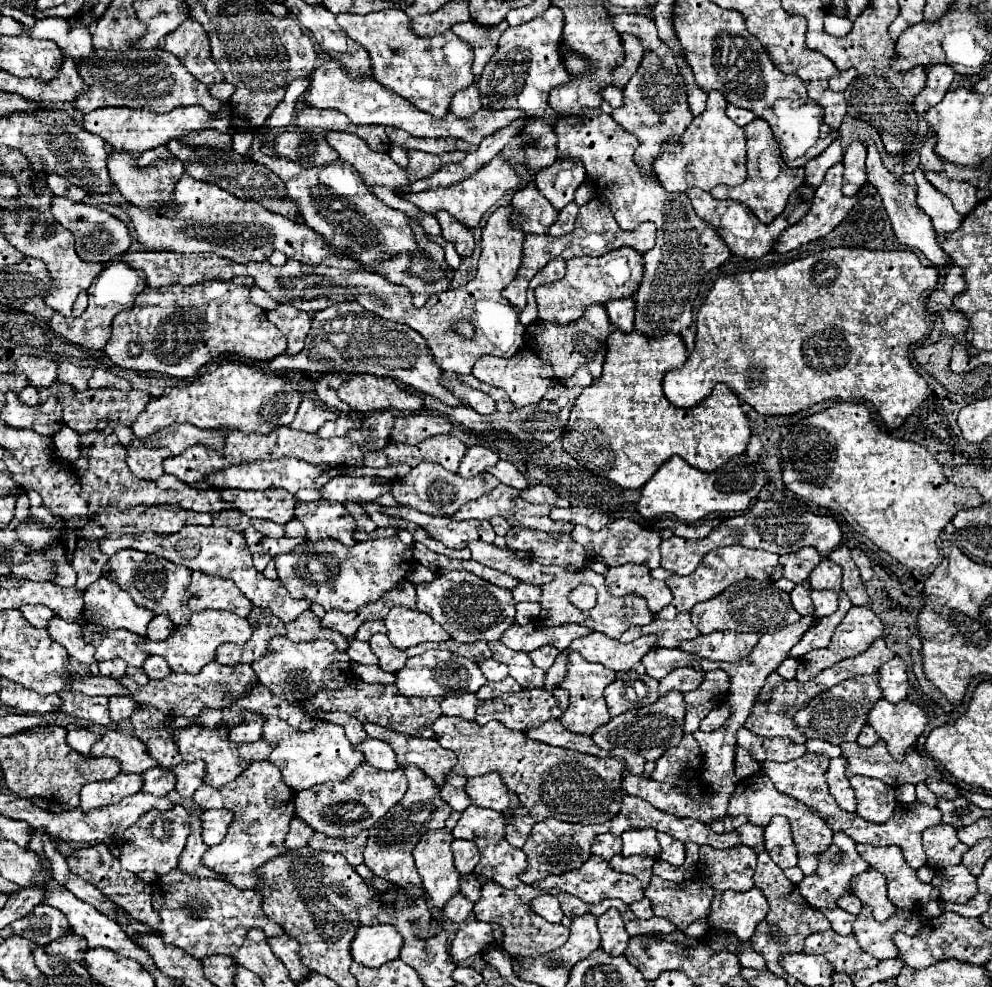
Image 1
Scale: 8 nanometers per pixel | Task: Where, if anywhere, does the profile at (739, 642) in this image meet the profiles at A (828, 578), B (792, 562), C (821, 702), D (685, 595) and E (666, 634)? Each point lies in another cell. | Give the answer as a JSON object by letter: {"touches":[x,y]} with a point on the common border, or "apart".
{"A":"apart","B":"apart","C":"apart","D":"apart","E":{"touches":[688,639]}}

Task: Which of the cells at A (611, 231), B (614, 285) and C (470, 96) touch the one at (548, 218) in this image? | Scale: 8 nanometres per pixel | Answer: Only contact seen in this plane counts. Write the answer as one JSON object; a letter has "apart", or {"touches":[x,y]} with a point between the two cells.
{"A":{"touches":[536,234]},"B":"apart","C":"apart"}

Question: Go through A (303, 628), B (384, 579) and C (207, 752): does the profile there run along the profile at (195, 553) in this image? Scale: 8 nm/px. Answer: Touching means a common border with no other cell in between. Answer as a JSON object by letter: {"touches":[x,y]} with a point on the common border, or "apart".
{"A":{"touches":[298,616]},"B":{"touches":[291,594]},"C":"apart"}

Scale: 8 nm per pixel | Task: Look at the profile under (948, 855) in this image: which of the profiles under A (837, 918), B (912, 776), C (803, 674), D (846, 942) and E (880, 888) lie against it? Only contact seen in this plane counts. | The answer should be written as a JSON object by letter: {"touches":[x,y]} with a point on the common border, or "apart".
{"A":"apart","B":"apart","C":"apart","D":"apart","E":"apart"}

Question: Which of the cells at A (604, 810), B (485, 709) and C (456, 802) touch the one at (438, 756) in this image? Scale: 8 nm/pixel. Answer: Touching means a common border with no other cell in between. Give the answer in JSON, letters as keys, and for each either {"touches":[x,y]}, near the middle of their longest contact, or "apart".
{"A":{"touches":[448,749]},"B":"apart","C":{"touches":[445,776]}}

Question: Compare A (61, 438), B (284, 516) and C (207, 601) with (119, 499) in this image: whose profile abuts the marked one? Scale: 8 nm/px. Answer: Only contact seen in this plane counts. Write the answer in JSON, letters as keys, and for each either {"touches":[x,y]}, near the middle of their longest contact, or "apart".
{"A":{"touches":[79,444]},"B":{"touches":[223,500]},"C":"apart"}

